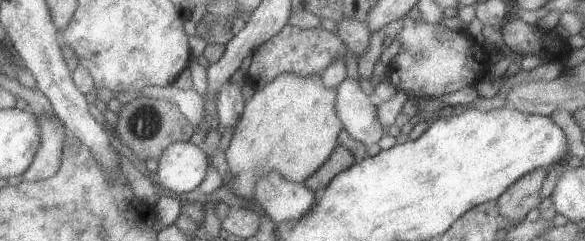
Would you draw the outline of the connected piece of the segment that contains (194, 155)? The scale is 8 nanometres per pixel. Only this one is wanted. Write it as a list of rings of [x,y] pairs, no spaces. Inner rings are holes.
[[[172,144],[161,157],[158,173],[161,187],[176,193],[190,193],[206,181],[210,167],[212,163],[204,145]]]

